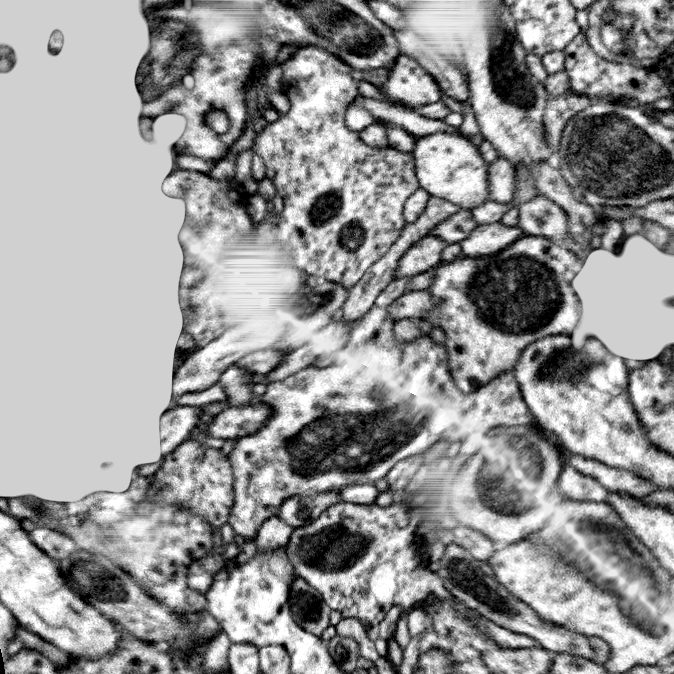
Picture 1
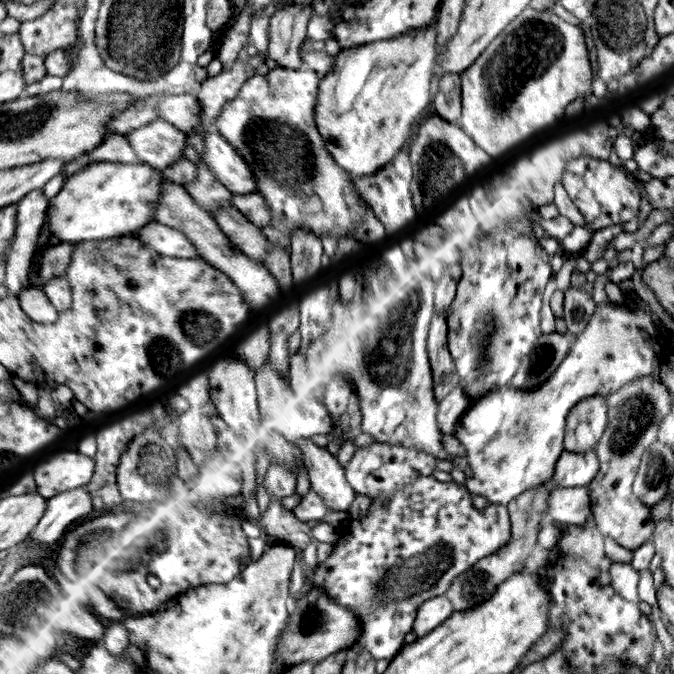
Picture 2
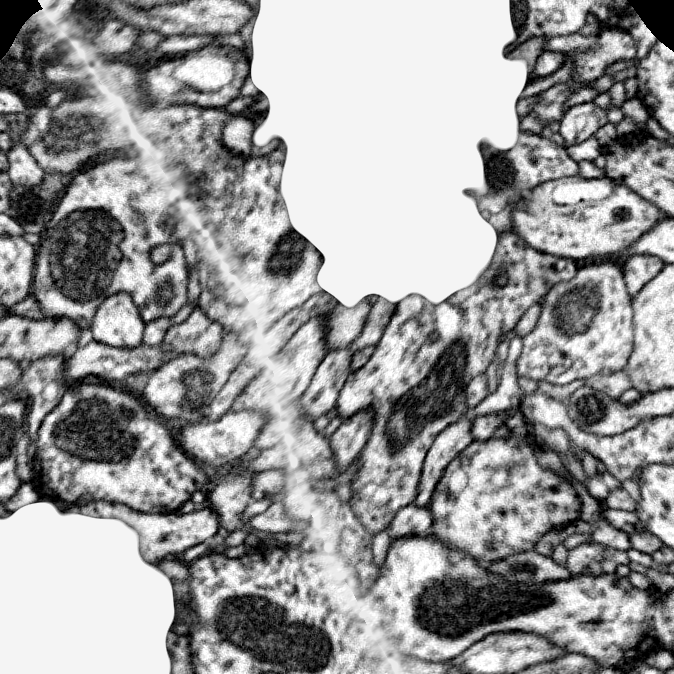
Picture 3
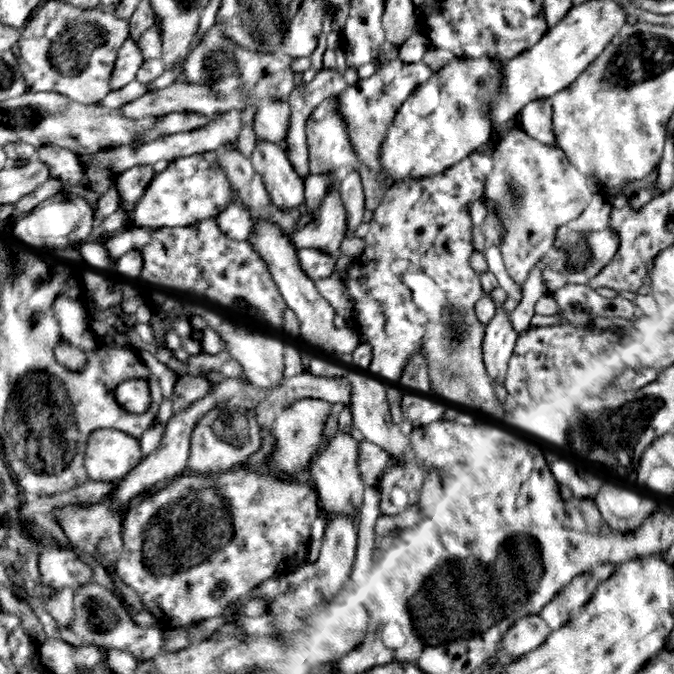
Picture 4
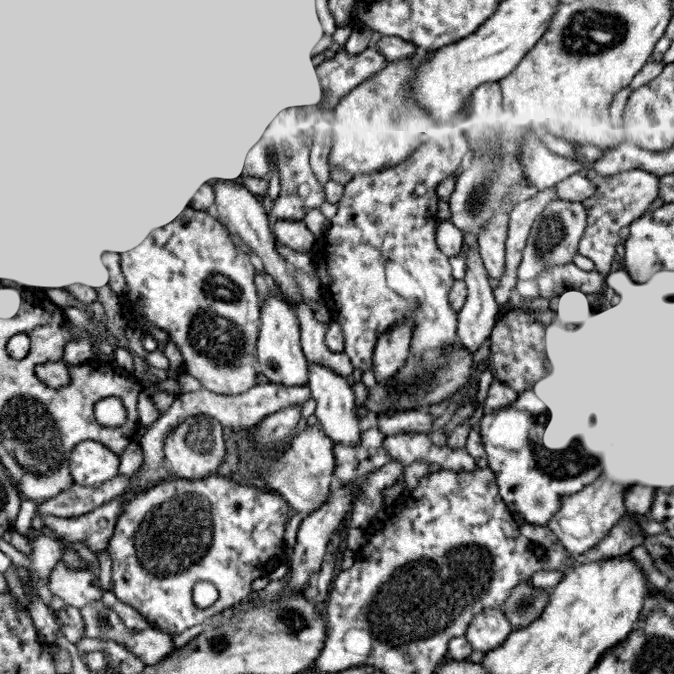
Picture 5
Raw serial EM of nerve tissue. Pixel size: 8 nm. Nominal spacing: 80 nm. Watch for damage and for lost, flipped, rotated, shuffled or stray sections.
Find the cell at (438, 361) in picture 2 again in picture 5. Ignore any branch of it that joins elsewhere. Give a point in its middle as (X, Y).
(474, 322)

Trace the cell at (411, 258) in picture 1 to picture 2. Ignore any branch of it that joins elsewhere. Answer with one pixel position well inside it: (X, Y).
(240, 232)

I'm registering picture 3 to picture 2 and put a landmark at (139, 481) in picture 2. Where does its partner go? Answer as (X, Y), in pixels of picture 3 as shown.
(165, 395)

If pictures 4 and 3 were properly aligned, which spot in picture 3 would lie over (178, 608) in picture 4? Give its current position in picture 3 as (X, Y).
(52, 481)

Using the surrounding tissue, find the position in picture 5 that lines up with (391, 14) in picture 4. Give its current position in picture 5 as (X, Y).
(335, 3)

